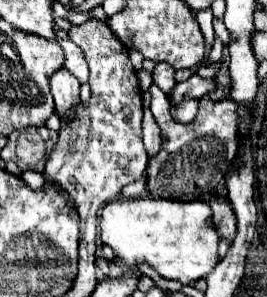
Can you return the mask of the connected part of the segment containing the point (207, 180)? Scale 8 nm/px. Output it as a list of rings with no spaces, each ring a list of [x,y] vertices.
[[[153,84],[151,86],[151,112],[155,122],[161,128],[163,144],[155,156],[149,158],[149,166],[145,172],[147,190],[153,198],[165,200],[209,200],[213,192],[219,190],[225,174],[231,170],[233,158],[239,148],[239,124],[235,114],[235,102],[225,98],[221,102],[213,102],[209,96],[199,100],[199,112],[191,124],[175,122],[171,116],[171,104],[167,96]]]

